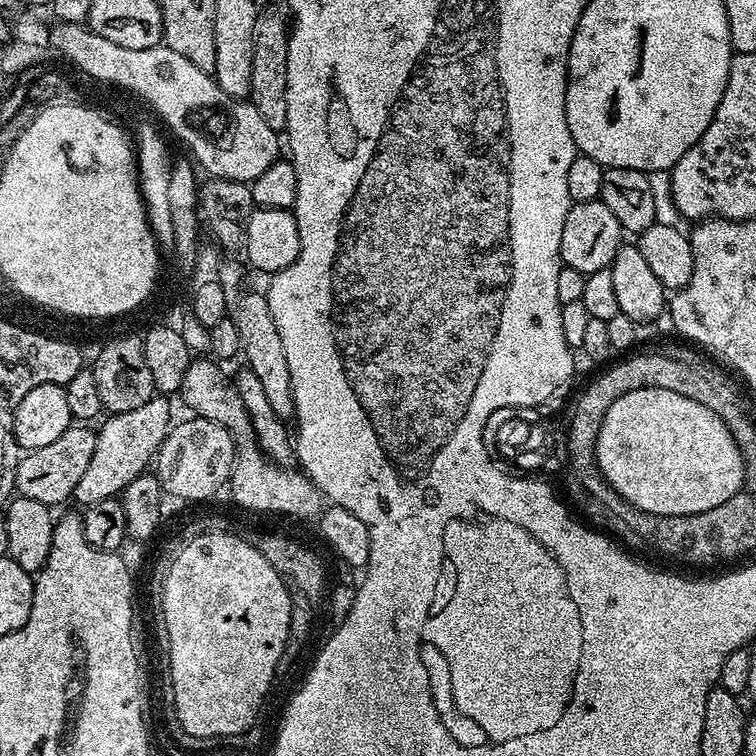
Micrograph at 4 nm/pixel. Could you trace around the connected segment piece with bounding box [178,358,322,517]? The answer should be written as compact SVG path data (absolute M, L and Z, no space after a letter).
M193 358L190 366L186 366L178 399L192 411L189 413L193 417L218 422L218 426L225 428L232 436L236 447L236 461L232 463L230 477L233 498L252 512L281 512L284 516L315 517L322 508L322 496L316 485L303 471L291 472L291 467L274 464L265 456L256 444L254 426L248 411L242 406L242 398L238 398L238 390L230 383L230 376L219 367L223 368L215 359Z

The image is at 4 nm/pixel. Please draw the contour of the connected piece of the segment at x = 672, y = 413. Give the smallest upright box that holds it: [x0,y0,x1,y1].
[596,388,746,516]

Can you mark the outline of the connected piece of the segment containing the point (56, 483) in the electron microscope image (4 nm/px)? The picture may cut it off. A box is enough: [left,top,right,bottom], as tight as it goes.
[15,427,96,506]

